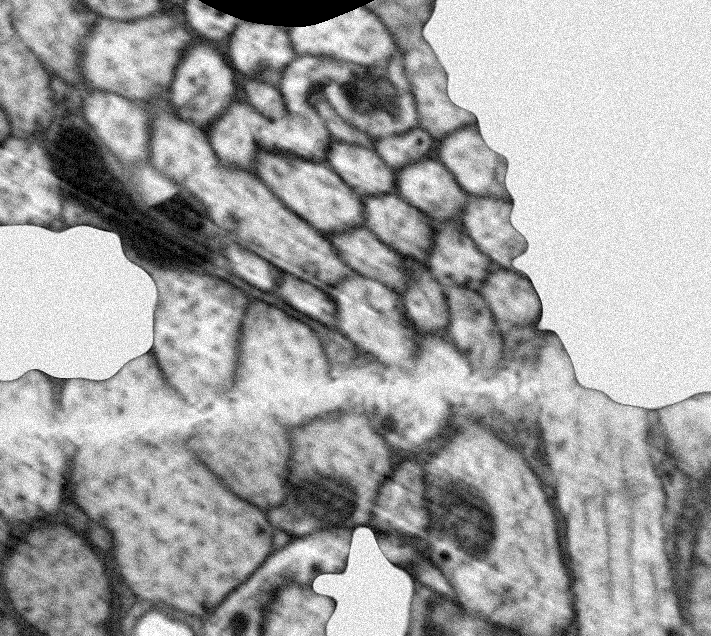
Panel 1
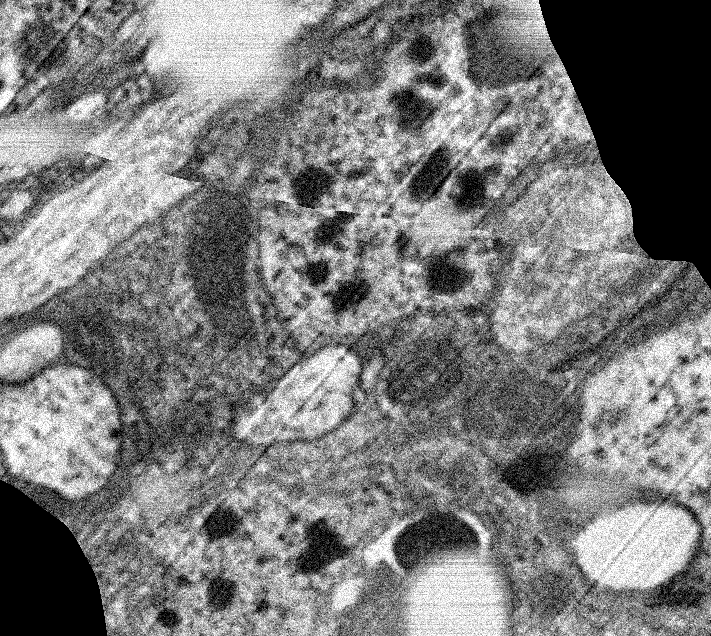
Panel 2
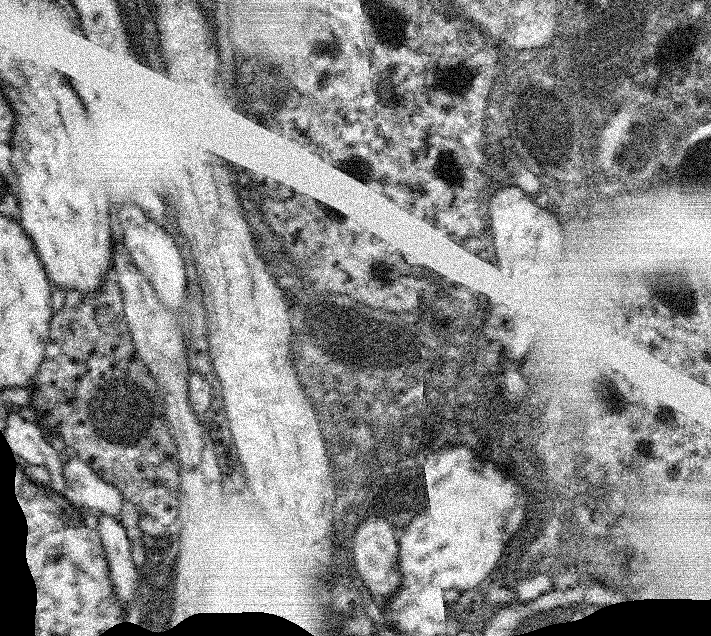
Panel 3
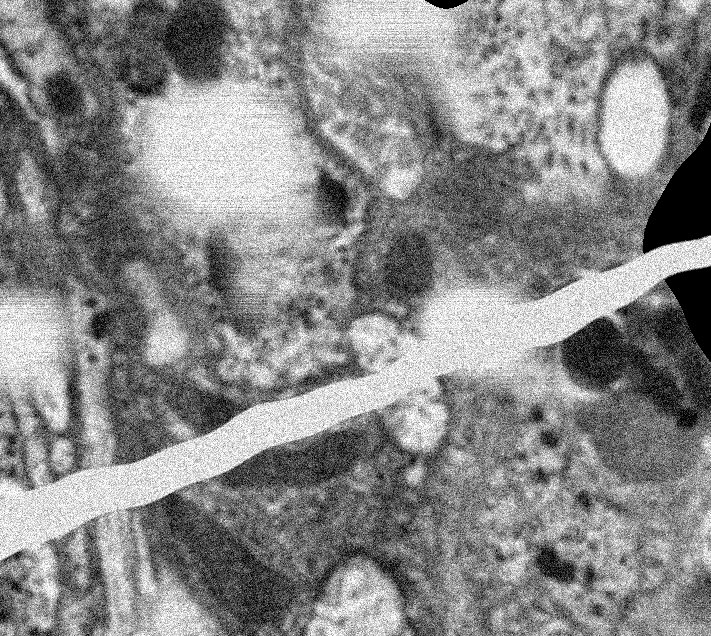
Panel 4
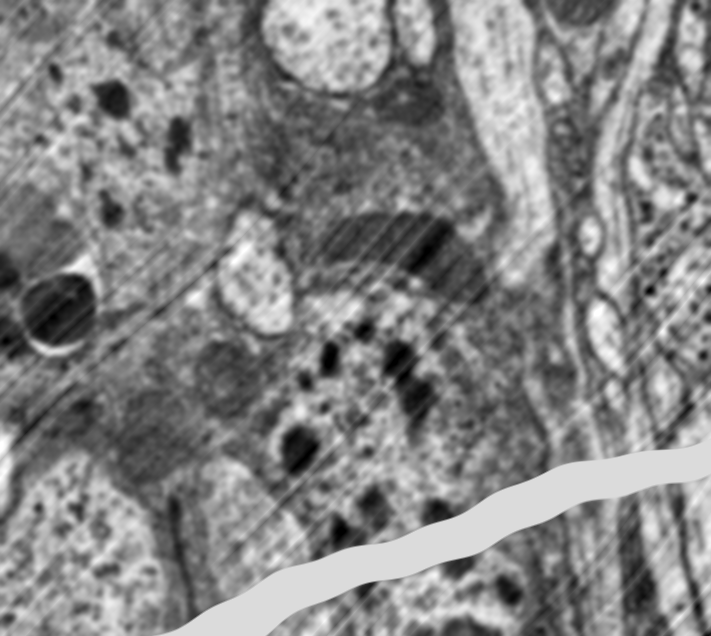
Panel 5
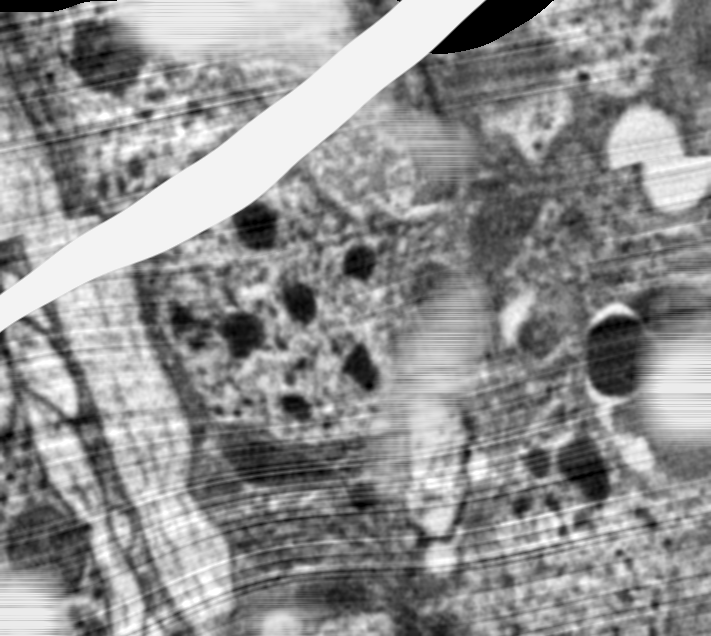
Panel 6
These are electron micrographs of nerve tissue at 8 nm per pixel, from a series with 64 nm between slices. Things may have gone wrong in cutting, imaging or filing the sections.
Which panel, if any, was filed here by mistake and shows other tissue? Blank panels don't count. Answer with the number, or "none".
1

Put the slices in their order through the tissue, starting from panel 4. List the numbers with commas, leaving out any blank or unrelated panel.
4, 5, 2, 3, 6

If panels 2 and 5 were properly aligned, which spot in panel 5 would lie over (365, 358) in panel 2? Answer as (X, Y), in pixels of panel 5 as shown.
(267, 341)

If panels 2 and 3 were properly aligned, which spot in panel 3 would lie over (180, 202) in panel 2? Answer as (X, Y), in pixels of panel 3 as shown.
(296, 364)

